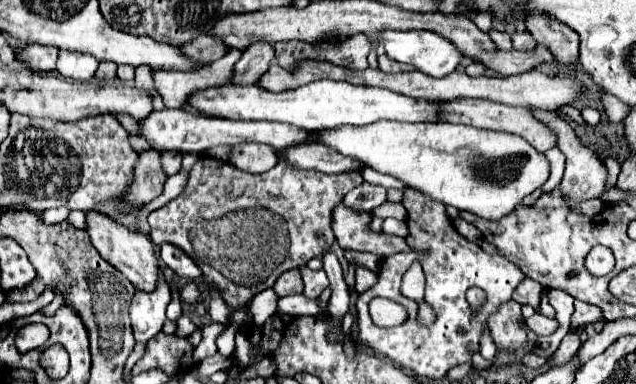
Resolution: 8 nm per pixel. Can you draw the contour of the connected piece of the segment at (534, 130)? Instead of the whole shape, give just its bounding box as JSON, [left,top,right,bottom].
[436,97,556,153]

